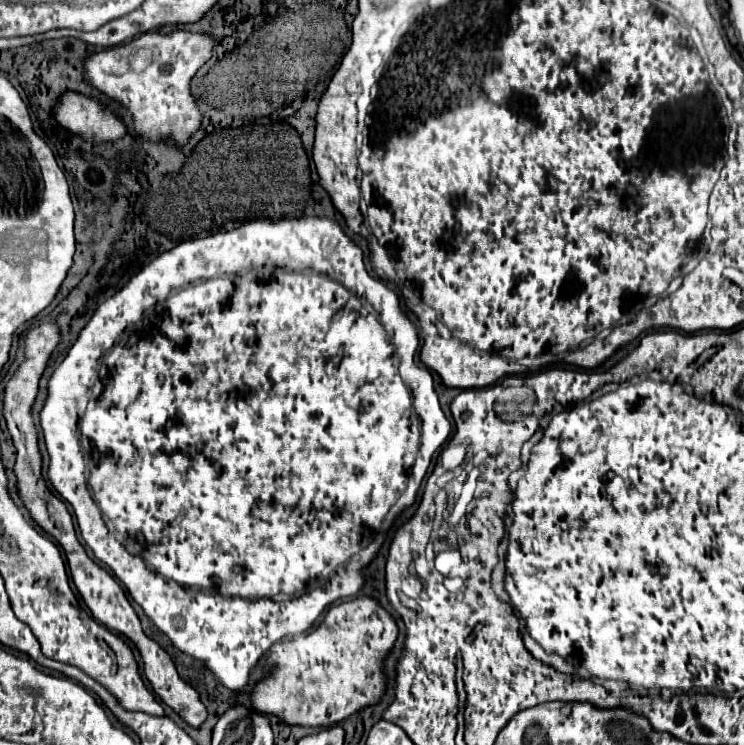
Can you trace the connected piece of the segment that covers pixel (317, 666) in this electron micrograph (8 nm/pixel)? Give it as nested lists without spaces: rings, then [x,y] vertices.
[[[355,597],[351,601],[333,604],[327,612],[325,621],[309,635],[283,639],[273,645],[271,649],[271,663],[275,667],[273,677],[255,685],[251,693],[253,707],[265,715],[279,715],[283,721],[291,725],[305,725],[305,727],[333,727],[341,719],[349,717],[351,713],[375,705],[383,691],[385,679],[381,671],[381,661],[393,647],[397,639],[397,625],[393,617],[377,605],[371,597]]]

